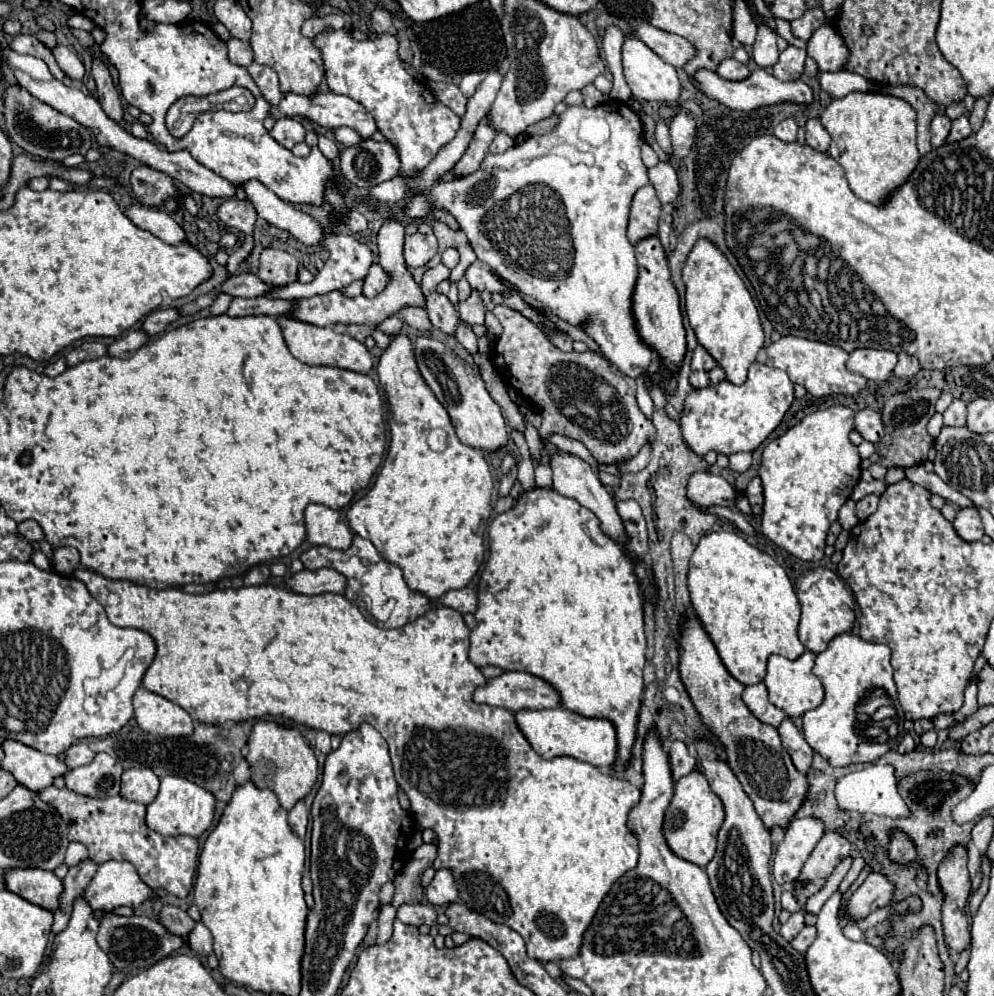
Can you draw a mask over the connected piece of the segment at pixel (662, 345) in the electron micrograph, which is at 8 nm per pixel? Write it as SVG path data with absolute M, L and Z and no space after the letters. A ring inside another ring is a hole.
M649 236L635 246L635 254L639 260L639 280L635 284L635 294L633 294L633 312L635 312L637 328L643 340L661 356L663 364L669 370L677 372L681 358L685 354L685 328L679 310L679 294L673 282L669 280L671 274L669 274L665 250L657 236Z

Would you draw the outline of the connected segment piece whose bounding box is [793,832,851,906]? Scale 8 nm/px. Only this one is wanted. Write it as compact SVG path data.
M839 832L823 834L823 838L813 848L813 852L807 858L807 862L801 870L801 876L799 876L799 880L809 880L809 886L797 886L793 890L793 894L797 896L801 906L813 892L823 888L823 884L829 878L829 874L833 872L833 868L849 854L851 854L851 844L845 836L841 836Z

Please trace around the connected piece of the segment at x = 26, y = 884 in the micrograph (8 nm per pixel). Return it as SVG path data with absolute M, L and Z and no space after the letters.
M13 868L5 874L5 884L11 892L19 894L27 902L41 906L49 912L59 910L59 896L63 892L63 882L47 870L23 870Z

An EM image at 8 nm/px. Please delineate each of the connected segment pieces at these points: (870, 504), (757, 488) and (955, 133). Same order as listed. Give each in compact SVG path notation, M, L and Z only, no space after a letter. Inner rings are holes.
M869 494L869 496L861 498L857 502L857 518L859 520L867 520L877 510L877 502L879 502L879 498L875 494Z
M755 476L749 482L749 486L745 490L745 496L747 496L747 500L749 500L751 508L753 508L753 514L761 516L761 512L763 512L763 486L761 486L761 478L759 476Z
M959 116L957 120L953 120L953 128L951 128L951 134L947 138L947 142L957 142L957 140L963 140L967 136L971 136L971 124L967 120L967 116Z

